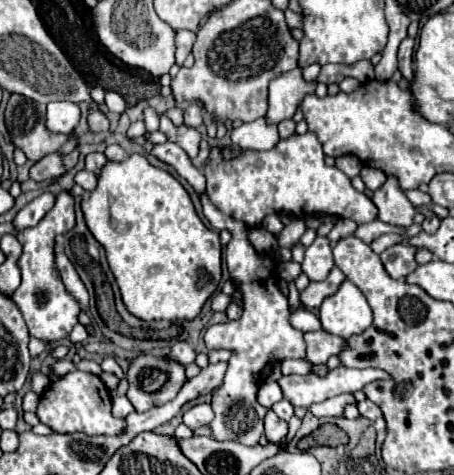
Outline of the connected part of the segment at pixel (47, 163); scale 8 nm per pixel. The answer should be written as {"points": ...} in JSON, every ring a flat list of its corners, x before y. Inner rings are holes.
{"points":[[80,151,70,153,70,157,62,157,60,153,50,153,50,155,46,155,42,161,34,163,34,165,30,167,30,179,36,181,36,183,52,181,52,179,56,179,58,175,70,171,70,169,78,163,78,157,80,157]]}

